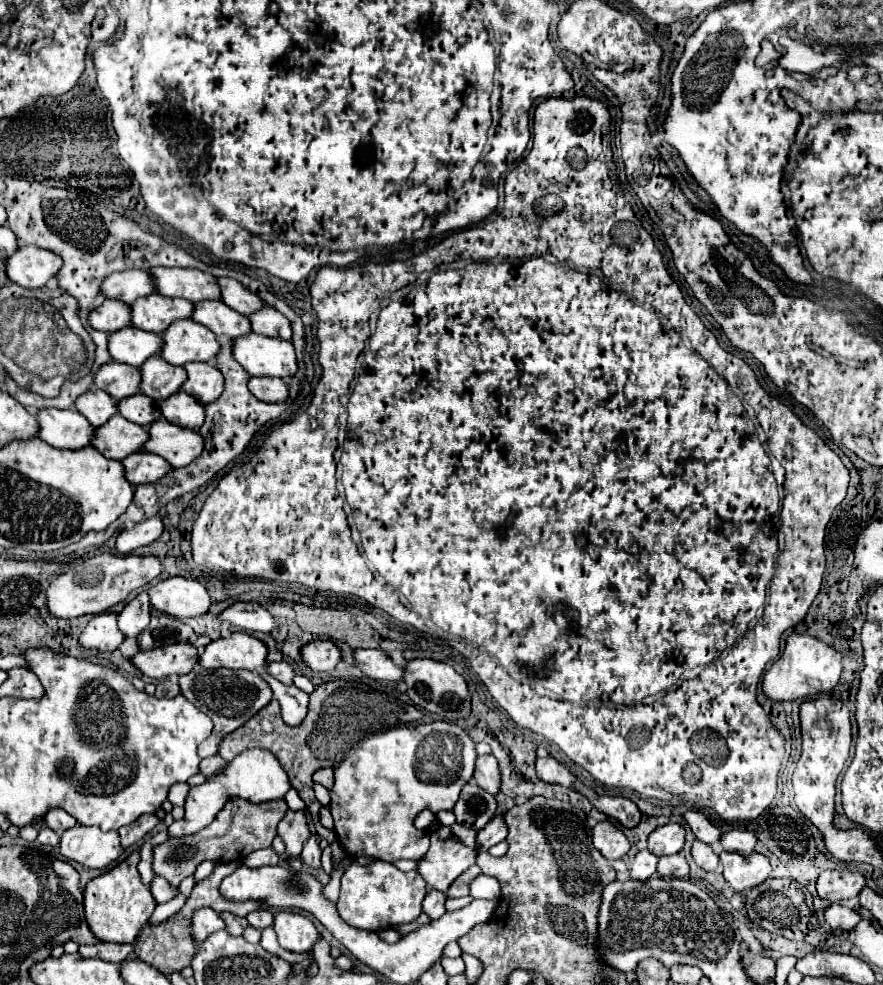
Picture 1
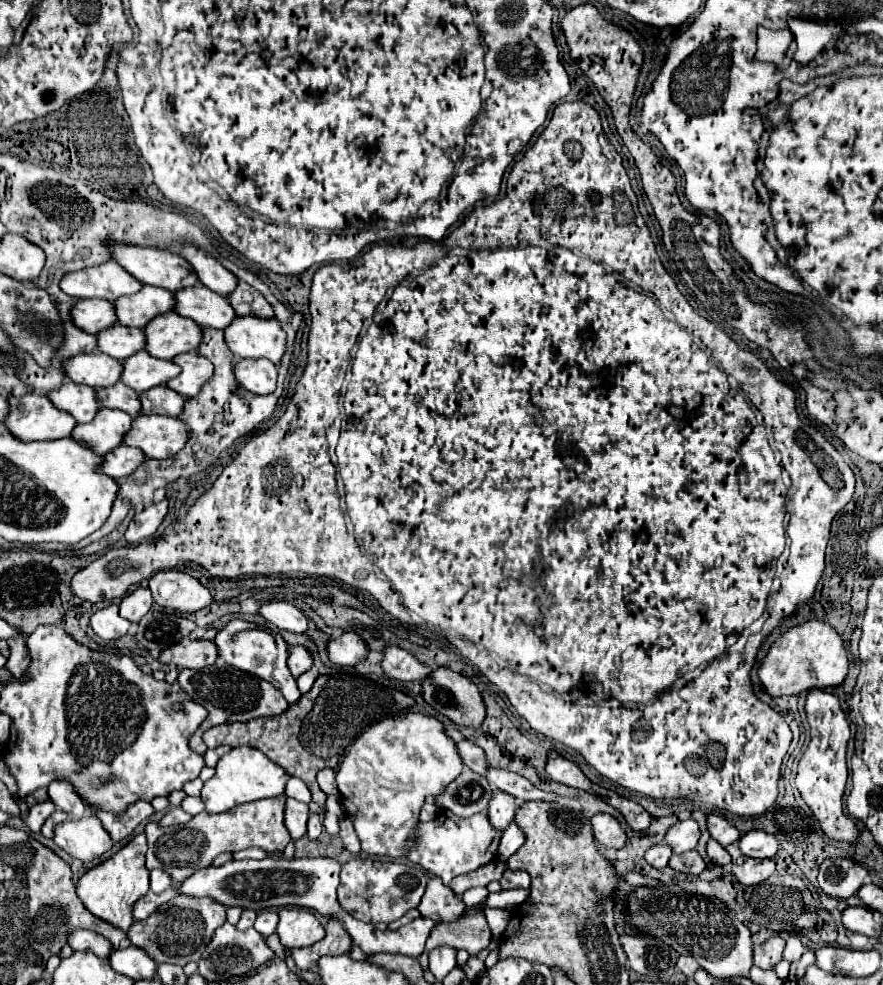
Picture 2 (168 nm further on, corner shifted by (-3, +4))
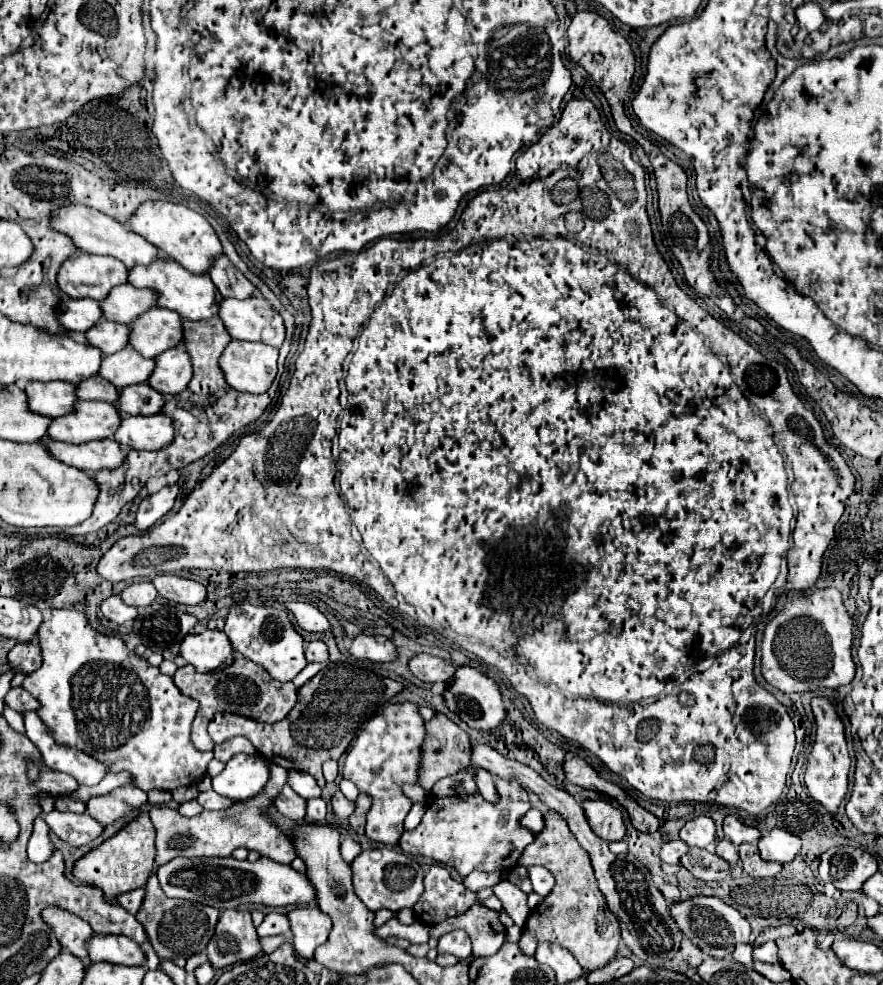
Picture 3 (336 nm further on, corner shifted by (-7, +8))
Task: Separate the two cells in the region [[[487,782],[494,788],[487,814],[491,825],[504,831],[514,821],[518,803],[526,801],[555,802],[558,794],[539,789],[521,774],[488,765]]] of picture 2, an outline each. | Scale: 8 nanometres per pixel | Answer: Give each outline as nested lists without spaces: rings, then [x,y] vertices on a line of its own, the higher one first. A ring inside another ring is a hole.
[[[488,765],[486,775],[487,782],[492,788],[497,788],[505,793],[509,793],[517,800],[517,803],[524,804],[526,801],[555,802],[558,794],[539,789],[533,785],[529,779],[521,774]]]
[[[494,788],[491,800],[489,800],[487,814],[491,825],[500,831],[504,831],[514,821],[518,803],[514,797],[497,788]]]

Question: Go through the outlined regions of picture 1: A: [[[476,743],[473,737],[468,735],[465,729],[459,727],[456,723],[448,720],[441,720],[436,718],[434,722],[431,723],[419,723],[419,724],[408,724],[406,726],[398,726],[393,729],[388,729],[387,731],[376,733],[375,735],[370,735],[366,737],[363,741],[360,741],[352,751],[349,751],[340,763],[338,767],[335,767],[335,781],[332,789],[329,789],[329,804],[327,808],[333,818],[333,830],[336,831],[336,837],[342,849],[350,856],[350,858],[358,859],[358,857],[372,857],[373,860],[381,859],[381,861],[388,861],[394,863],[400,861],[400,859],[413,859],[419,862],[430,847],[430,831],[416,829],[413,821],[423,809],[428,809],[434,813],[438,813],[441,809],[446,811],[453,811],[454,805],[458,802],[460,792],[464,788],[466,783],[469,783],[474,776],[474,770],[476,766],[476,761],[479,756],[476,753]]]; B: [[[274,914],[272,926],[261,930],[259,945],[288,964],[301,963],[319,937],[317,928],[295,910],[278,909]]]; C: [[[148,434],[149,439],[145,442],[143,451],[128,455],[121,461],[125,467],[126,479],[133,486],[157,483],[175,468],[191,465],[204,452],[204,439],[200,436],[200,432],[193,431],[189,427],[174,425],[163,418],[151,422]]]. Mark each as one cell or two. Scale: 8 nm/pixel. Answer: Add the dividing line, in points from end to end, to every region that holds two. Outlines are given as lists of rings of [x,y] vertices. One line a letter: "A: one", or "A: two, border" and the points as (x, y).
A: one
B: two, border (271, 926), (276, 935), (277, 942), (284, 948), (293, 953), (306, 952)
C: two, border (143, 450), (159, 455), (175, 467)

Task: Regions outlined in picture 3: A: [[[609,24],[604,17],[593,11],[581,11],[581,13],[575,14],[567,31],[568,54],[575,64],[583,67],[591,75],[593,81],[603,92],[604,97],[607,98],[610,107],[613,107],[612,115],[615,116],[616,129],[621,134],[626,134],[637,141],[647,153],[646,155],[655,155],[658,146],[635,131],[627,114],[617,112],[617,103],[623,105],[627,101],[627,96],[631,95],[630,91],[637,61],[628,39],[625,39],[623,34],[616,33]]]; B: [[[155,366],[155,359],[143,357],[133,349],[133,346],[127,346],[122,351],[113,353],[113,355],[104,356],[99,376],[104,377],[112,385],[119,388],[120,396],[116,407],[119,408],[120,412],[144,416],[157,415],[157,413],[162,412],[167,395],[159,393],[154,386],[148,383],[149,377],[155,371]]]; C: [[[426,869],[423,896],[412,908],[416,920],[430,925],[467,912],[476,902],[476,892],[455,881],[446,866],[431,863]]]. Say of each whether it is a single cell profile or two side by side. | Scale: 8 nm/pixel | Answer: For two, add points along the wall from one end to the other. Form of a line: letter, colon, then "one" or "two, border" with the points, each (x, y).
A: one
B: two, border (147, 382), (129, 384), (120, 390)
C: one

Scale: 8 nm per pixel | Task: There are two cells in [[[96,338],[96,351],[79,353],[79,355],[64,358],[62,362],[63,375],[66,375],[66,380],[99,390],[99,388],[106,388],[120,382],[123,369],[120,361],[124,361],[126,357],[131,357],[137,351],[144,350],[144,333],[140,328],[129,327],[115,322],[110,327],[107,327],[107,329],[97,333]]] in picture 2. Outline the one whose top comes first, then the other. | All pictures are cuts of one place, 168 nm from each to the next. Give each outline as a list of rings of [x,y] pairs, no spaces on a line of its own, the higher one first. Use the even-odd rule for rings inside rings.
[[[118,322],[97,333],[96,338],[96,351],[114,357],[119,362],[124,361],[126,357],[131,357],[137,351],[144,350],[143,330],[121,325]]]
[[[100,351],[79,353],[64,358],[63,375],[73,383],[87,385],[92,389],[106,388],[120,382],[123,366],[121,363]]]

